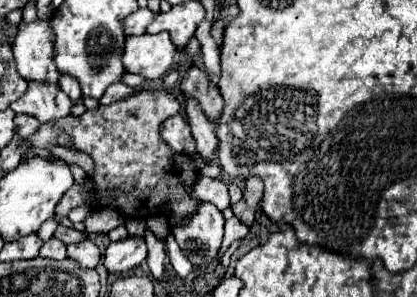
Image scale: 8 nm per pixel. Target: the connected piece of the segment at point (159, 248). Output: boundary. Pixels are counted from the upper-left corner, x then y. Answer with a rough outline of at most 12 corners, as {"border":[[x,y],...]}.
{"border":[[145,228],[148,267],[154,281],[164,275],[164,243]]}

